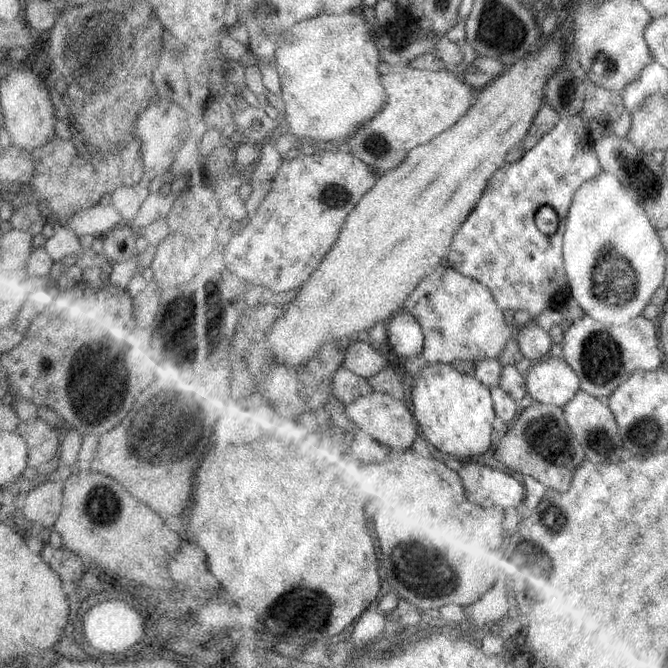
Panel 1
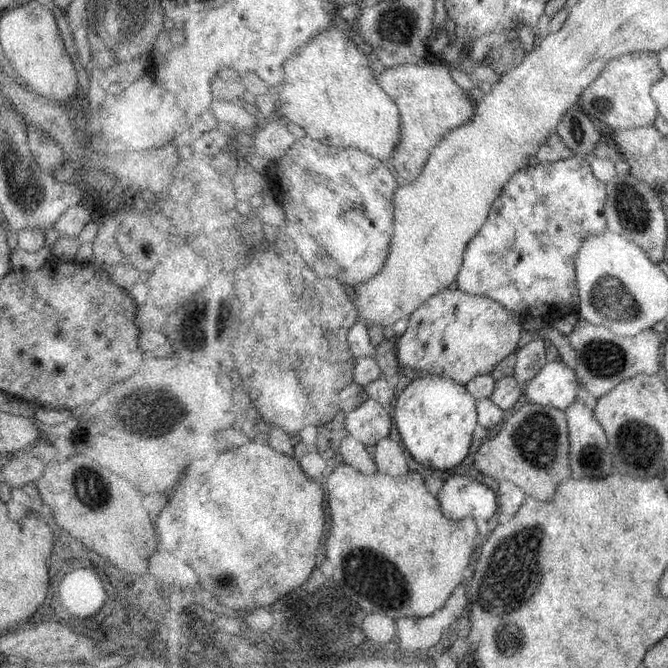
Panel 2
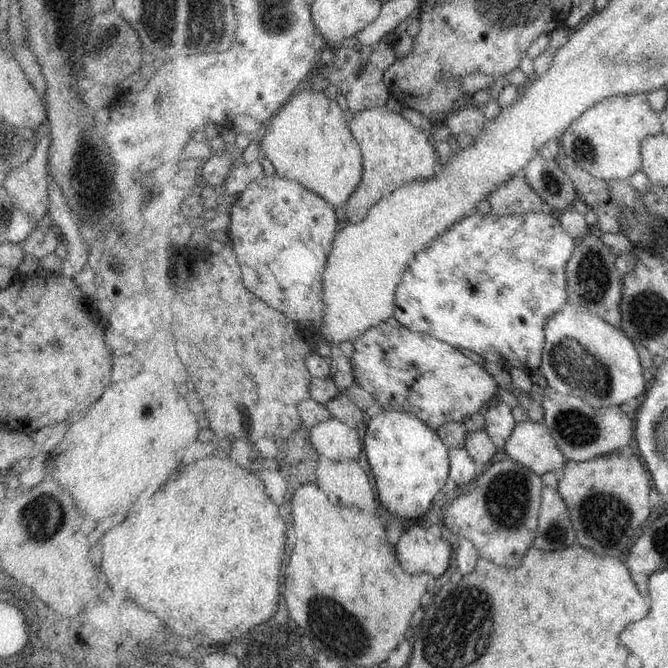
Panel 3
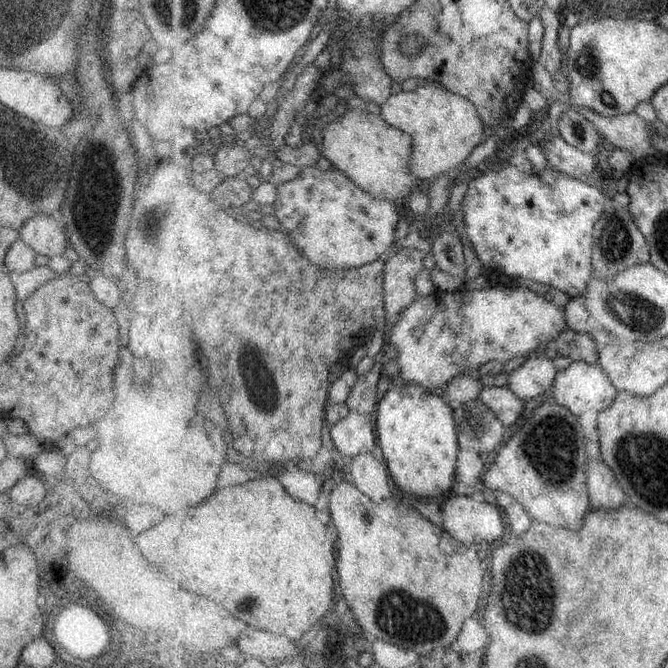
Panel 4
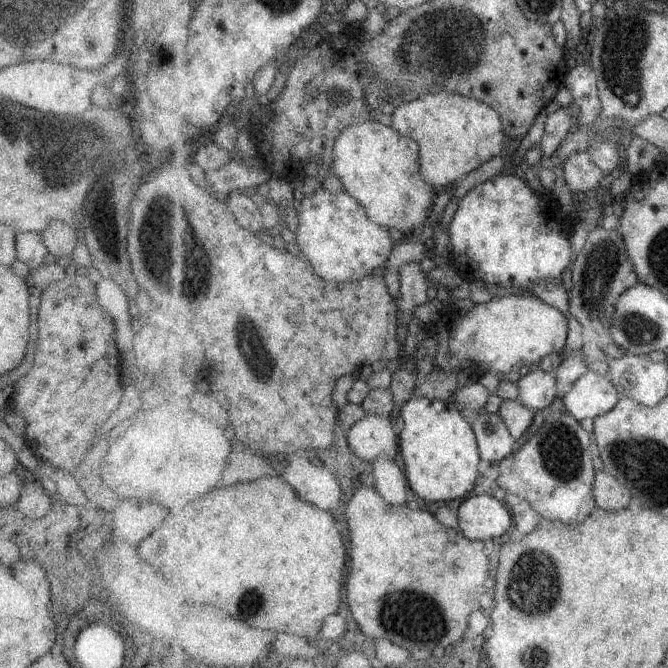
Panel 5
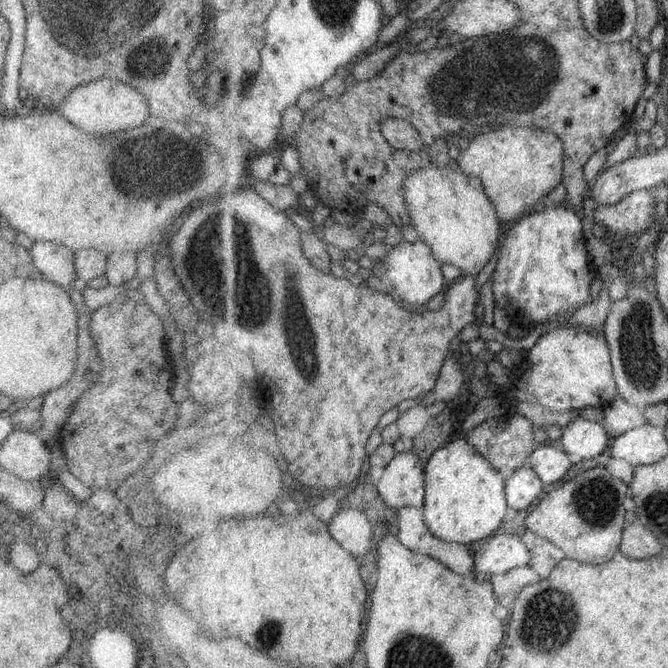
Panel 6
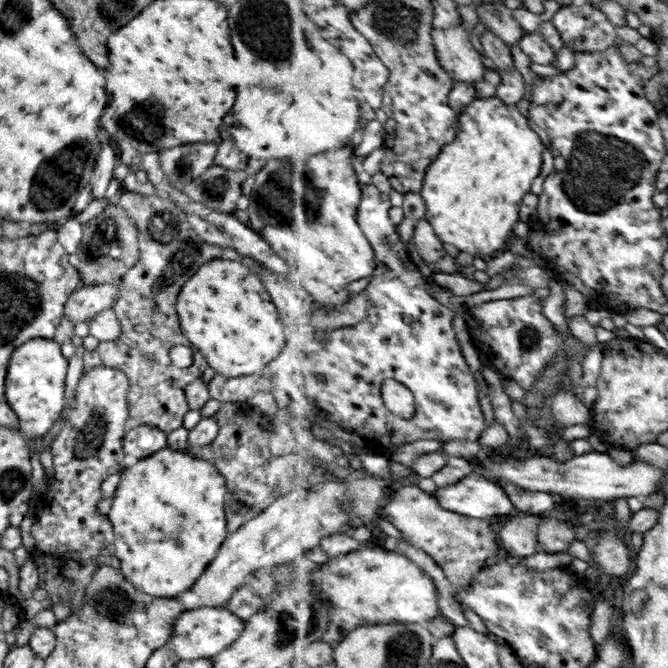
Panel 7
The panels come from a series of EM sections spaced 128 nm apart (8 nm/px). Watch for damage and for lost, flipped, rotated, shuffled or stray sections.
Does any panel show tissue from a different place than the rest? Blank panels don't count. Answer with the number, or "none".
7

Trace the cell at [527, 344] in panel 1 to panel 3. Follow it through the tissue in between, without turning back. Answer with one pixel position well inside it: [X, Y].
[501, 422]

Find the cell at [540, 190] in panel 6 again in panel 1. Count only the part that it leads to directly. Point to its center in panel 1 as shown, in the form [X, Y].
[425, 103]

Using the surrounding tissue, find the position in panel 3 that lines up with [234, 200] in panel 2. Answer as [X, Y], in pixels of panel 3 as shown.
[189, 234]

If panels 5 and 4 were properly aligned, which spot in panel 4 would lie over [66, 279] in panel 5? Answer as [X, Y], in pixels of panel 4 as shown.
[64, 284]

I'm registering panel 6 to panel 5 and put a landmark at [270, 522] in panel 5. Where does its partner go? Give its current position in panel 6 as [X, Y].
[295, 552]

